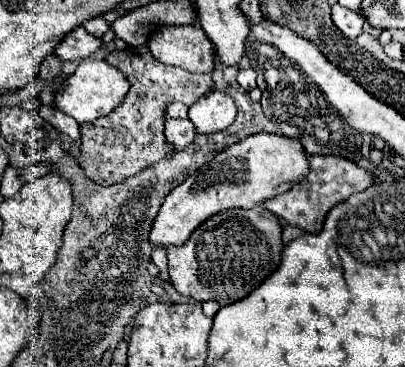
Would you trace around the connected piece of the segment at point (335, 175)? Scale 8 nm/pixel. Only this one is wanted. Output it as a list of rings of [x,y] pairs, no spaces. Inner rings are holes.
[[[318,154],[318,156],[310,156],[310,174],[300,184],[290,188],[290,192],[284,192],[276,198],[266,200],[264,206],[272,214],[286,220],[290,226],[302,228],[308,234],[320,234],[322,224],[324,224],[328,212],[334,206],[348,200],[356,192],[368,190],[374,184],[376,184],[376,176],[370,174],[368,170],[364,170],[362,166],[358,166],[356,162],[346,160],[342,156],[322,156],[322,154]]]

